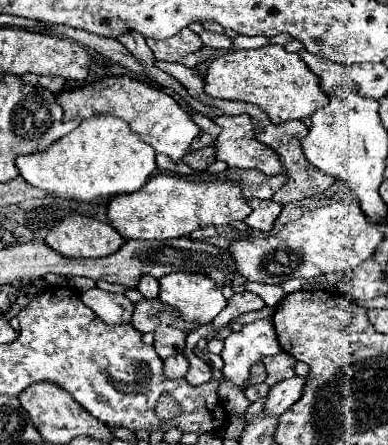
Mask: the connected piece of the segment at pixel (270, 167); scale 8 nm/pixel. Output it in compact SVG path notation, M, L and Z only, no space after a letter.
M225 115L225 117L217 117L215 123L221 127L221 135L215 141L219 161L225 161L229 167L237 167L237 169L259 169L267 175L283 173L283 165L279 161L279 155L275 155L275 151L271 151L265 143L255 139L253 123L247 115L239 115L239 117Z

